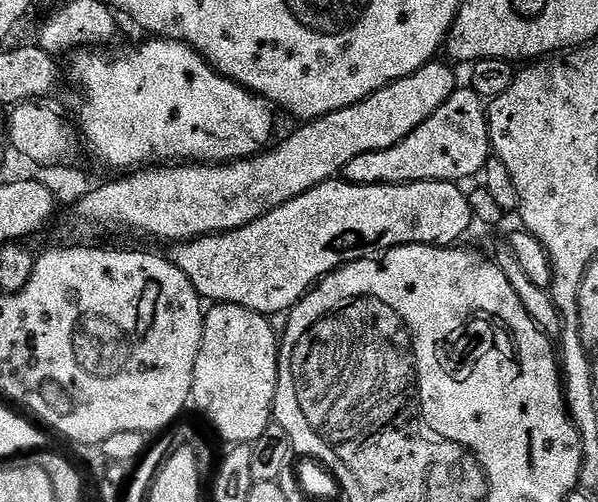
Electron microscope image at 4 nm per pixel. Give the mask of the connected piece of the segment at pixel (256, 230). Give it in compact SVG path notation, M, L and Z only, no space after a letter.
M342 178L326 180L323 184L318 184L313 190L285 202L285 206L277 206L269 214L257 218L257 222L249 222L249 226L241 226L232 232L215 232L211 236L199 236L195 240L184 240L170 245L169 259L171 263L177 266L189 278L189 282L197 290L197 294L207 302L216 304L236 304L245 306L254 312L260 312L261 315L268 318L275 318L278 312L282 314L290 313L291 309L316 287L318 281L331 272L336 272L338 268L344 268L347 264L352 264L358 260L374 258L387 252L390 248L400 248L406 244L433 244L436 246L455 246L460 243L459 240L473 225L471 214L471 202L468 193L462 192L458 183L446 180L445 182L409 182L408 184L349 184Z

